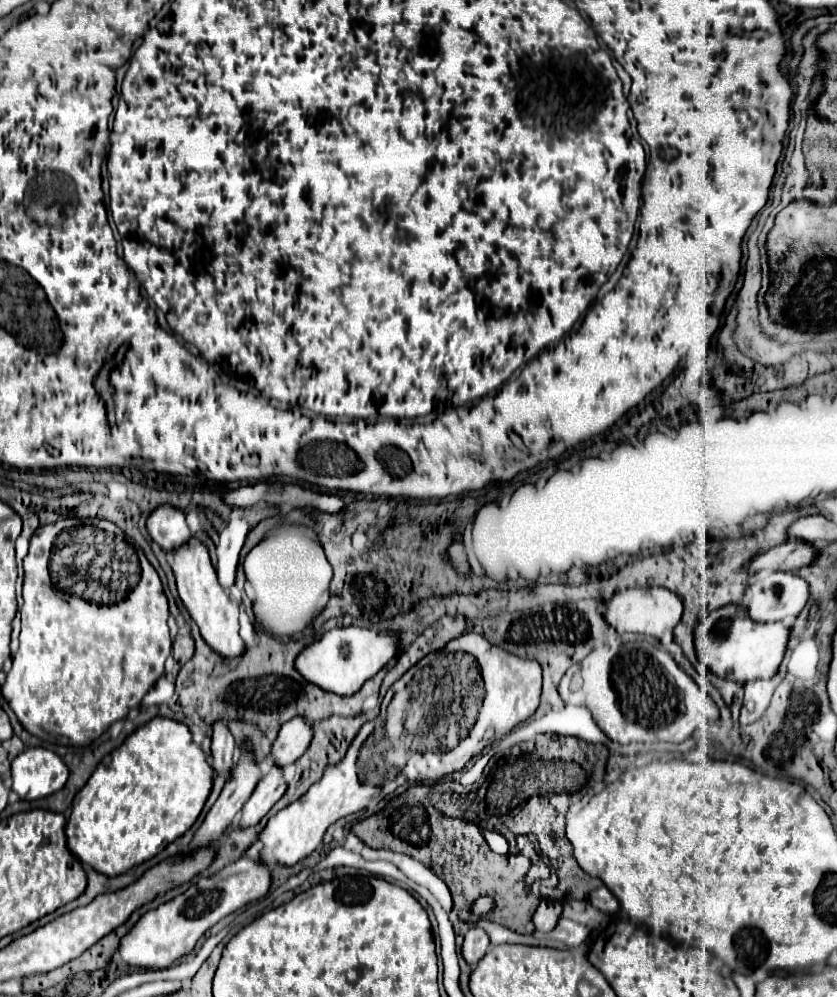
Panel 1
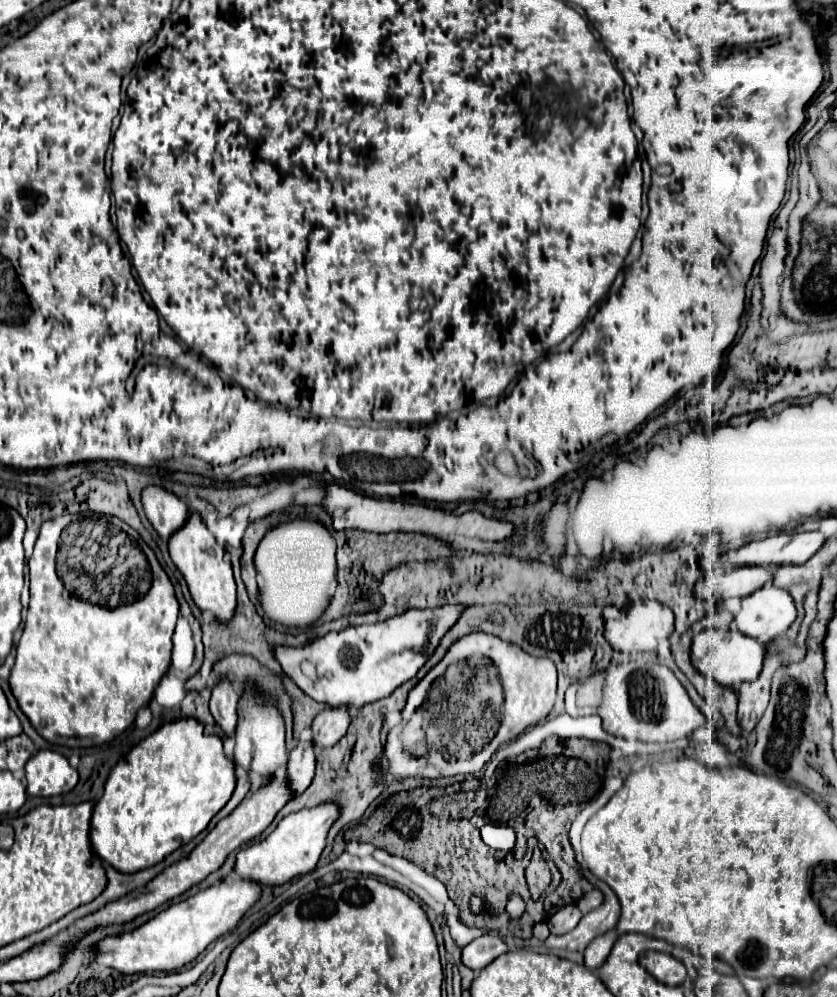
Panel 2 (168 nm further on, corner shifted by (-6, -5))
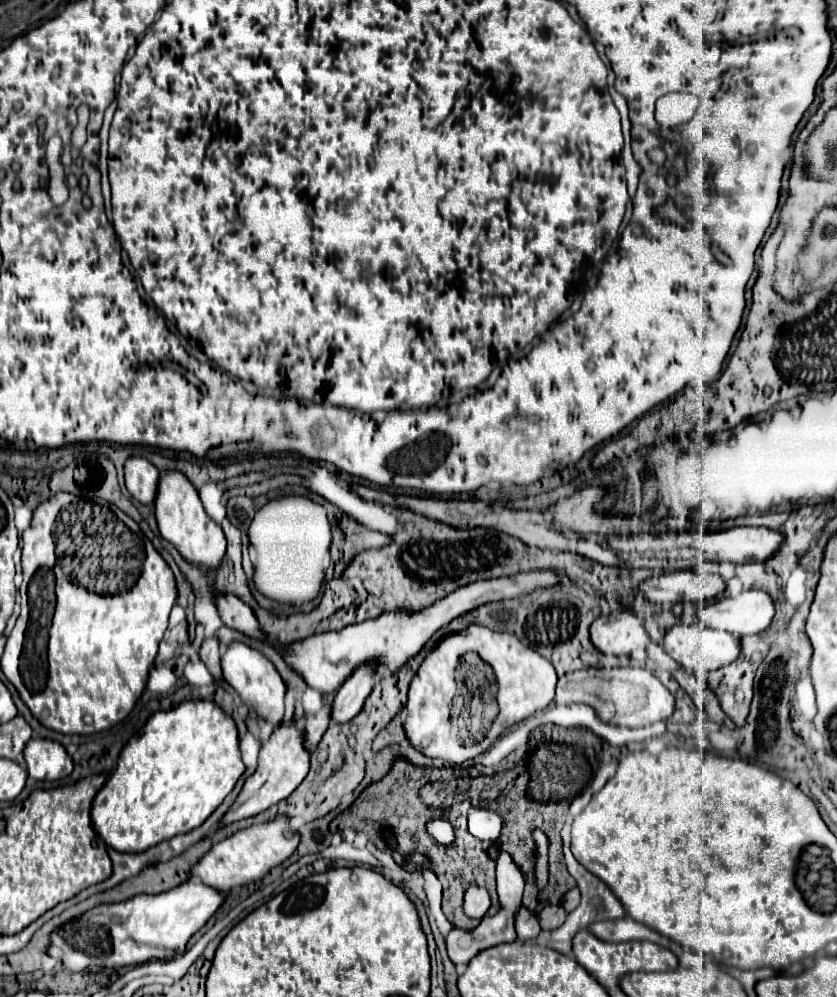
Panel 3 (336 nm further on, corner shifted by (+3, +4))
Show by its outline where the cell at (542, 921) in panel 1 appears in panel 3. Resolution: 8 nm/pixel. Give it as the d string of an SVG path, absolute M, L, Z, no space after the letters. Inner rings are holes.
M520 905L516 909L516 933L518 933L518 941L526 941L526 939L534 939L540 933L540 925L534 913L530 913L524 905Z

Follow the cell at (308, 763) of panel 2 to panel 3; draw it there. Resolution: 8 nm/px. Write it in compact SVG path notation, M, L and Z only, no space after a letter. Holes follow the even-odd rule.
M324 701L324 707L316 713L316 715L310 715L308 721L306 721L306 727L304 727L304 733L306 733L306 747L310 751L314 751L314 747L318 745L318 741L322 739L324 731L328 729L330 725L330 701Z

